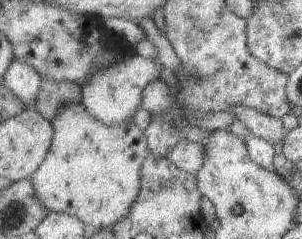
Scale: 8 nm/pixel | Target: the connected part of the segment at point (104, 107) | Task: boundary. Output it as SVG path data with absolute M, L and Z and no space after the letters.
M134 55L124 61L114 61L107 66L107 69L100 69L96 72L94 68L94 77L87 85L82 85L83 105L90 114L95 115L104 124L121 125L130 120L136 112L138 105L143 102L144 89L156 79L159 79L160 70L151 58Z

